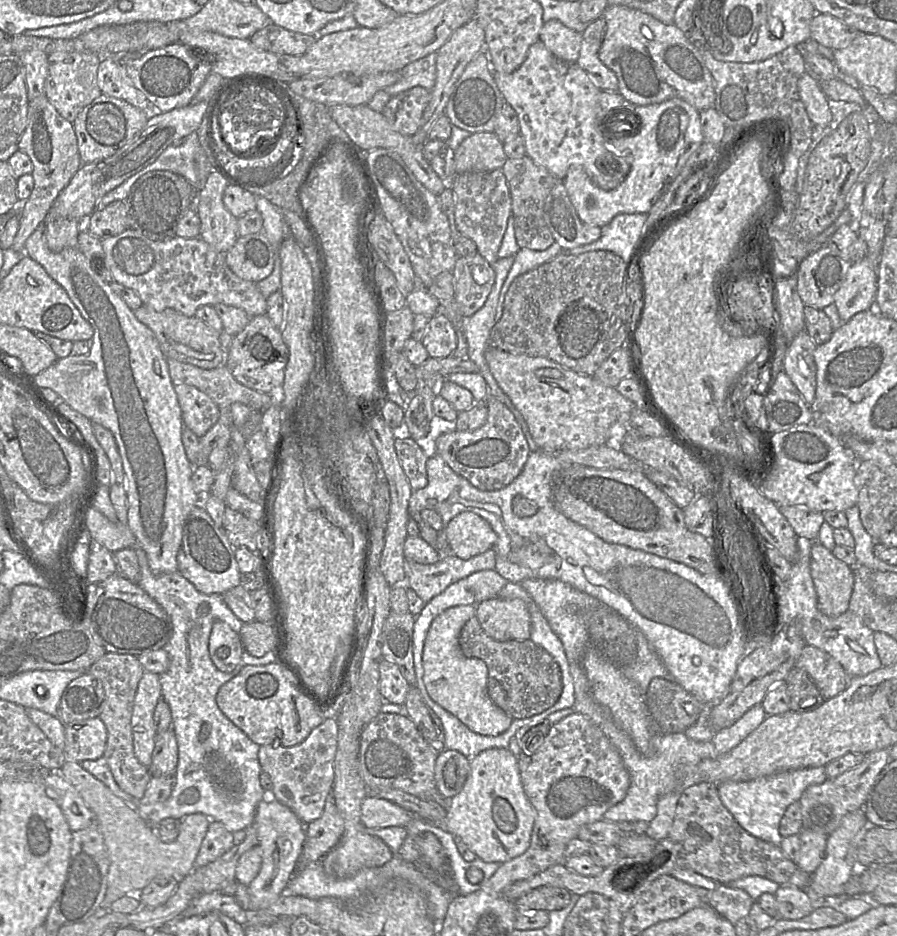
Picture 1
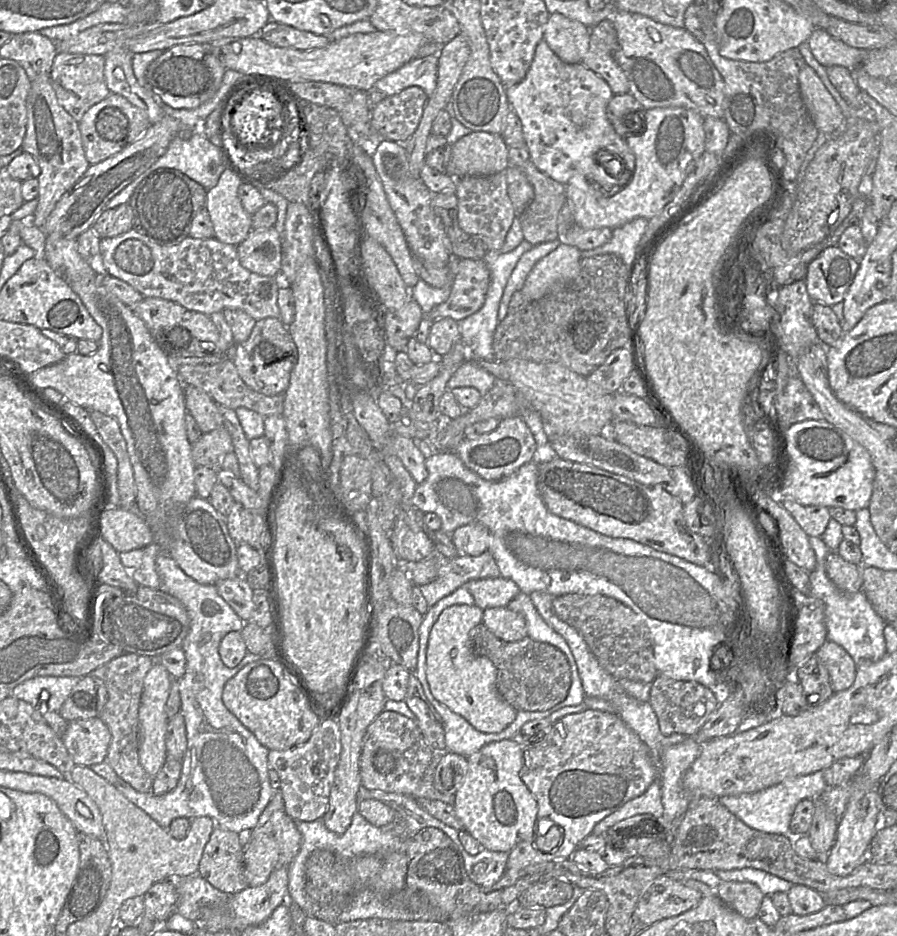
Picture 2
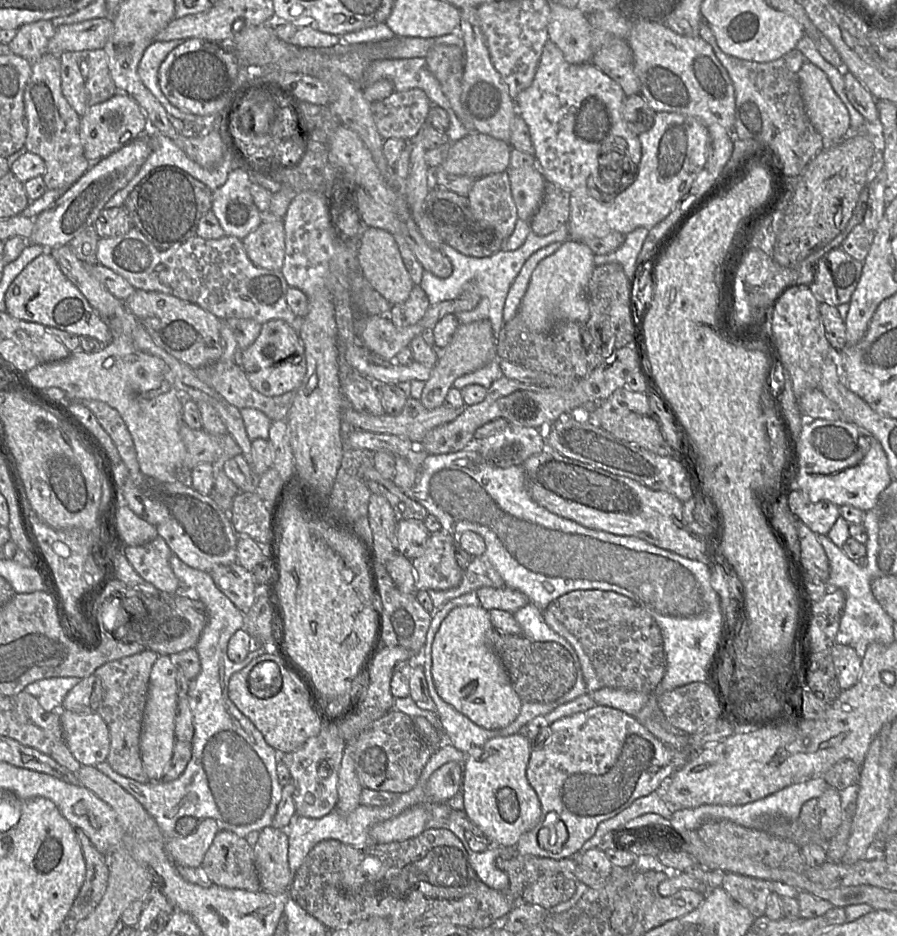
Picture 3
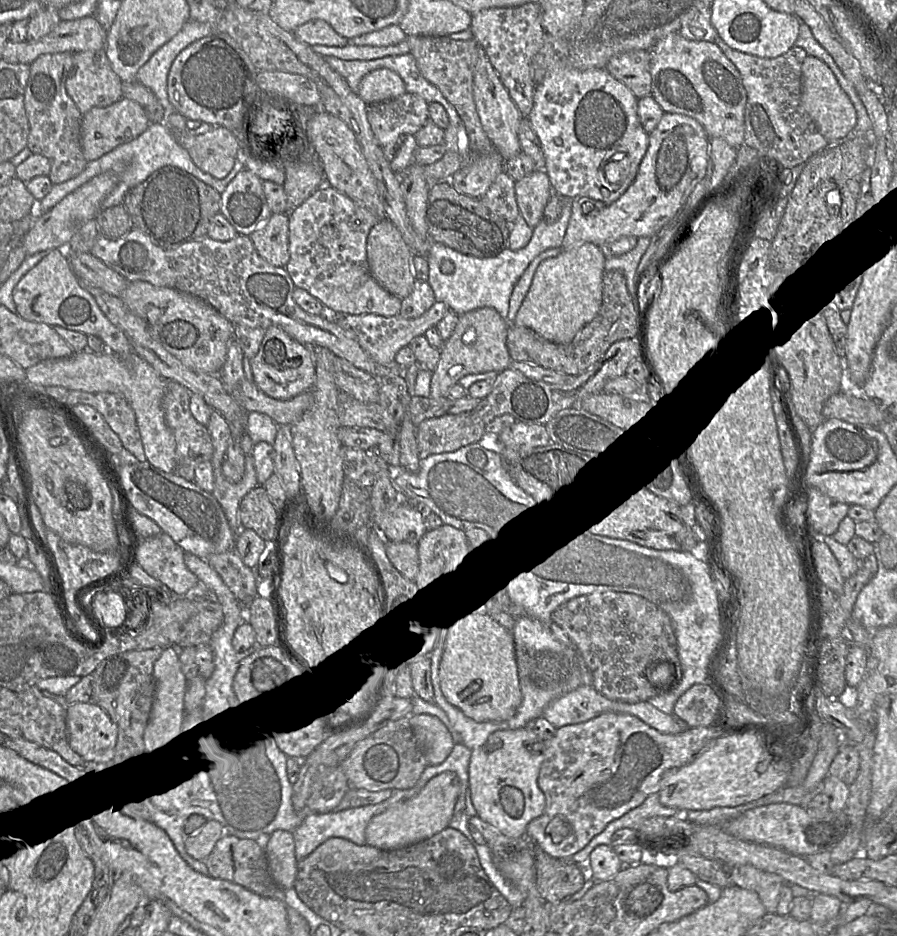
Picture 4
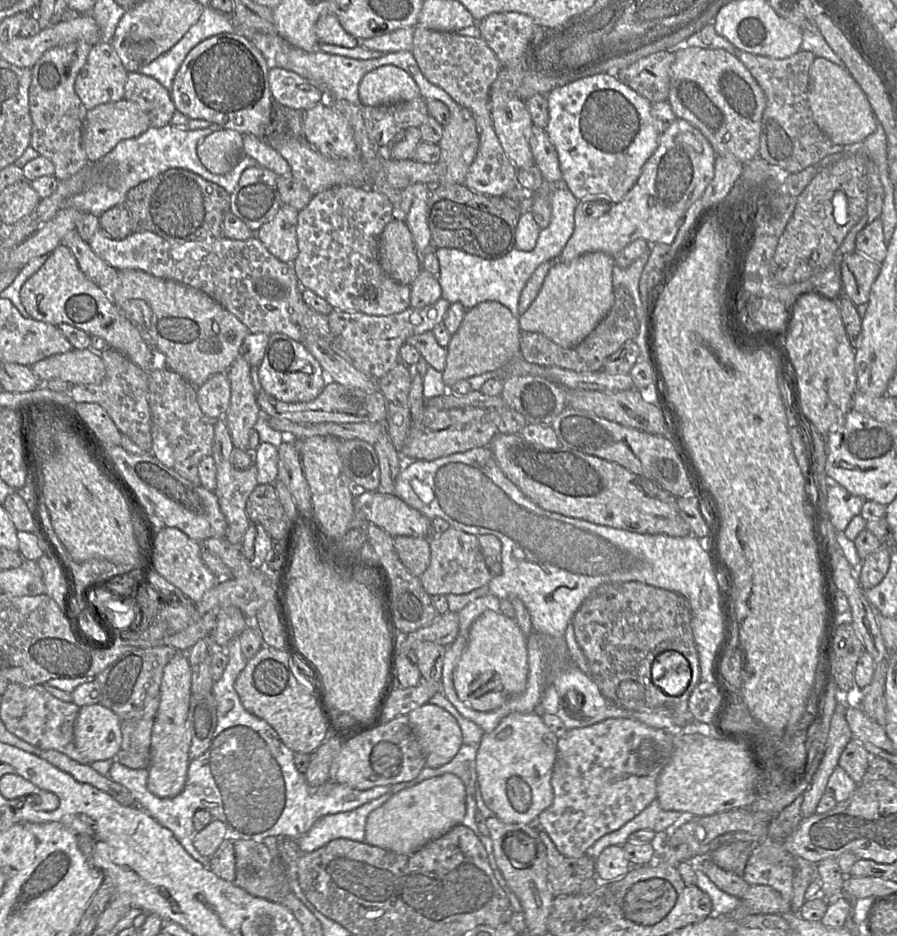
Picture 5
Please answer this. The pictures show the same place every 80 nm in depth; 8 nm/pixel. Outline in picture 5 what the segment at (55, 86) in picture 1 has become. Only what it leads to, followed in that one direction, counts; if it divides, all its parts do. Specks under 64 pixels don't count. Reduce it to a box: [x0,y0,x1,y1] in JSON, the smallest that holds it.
[74,42,128,111]

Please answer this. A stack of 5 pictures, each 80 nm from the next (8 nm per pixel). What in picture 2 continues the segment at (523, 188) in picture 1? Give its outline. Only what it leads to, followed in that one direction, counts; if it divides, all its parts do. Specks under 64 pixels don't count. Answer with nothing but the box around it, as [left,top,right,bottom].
[509,161,568,246]

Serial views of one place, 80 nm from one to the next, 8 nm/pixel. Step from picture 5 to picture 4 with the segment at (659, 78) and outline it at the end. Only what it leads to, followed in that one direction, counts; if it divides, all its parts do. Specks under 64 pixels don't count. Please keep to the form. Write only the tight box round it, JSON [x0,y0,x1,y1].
[605,50,651,98]

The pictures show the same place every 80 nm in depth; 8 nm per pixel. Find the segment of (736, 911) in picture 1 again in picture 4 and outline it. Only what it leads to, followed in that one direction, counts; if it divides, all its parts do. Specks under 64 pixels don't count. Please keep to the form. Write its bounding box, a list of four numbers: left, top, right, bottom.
[729,865,786,913]

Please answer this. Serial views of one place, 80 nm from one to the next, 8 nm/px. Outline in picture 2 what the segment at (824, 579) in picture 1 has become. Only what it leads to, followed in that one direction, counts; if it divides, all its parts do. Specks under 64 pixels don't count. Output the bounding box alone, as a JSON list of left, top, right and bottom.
[825,552,862,594]

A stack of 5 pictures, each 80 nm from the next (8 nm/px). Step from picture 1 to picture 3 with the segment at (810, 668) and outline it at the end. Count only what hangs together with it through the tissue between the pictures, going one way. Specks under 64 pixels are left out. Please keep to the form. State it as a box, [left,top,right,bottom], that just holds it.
[831,642,862,690]

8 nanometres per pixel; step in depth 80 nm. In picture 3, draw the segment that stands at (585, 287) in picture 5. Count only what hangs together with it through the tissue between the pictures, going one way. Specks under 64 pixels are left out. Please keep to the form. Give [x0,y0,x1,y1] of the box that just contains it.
[518,238,596,334]

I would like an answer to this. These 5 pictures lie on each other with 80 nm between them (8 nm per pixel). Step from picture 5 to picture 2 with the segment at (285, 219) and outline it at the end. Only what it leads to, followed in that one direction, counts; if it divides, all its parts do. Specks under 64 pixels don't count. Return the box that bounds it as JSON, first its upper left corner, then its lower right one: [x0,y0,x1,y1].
[237,226,282,276]

